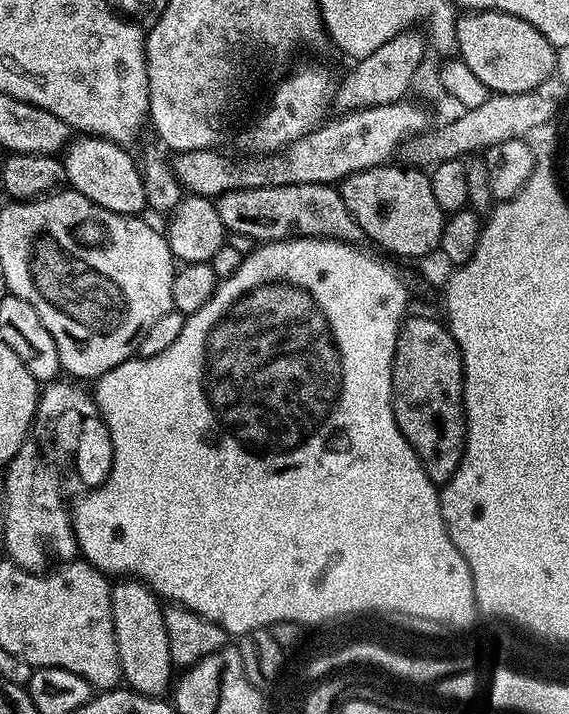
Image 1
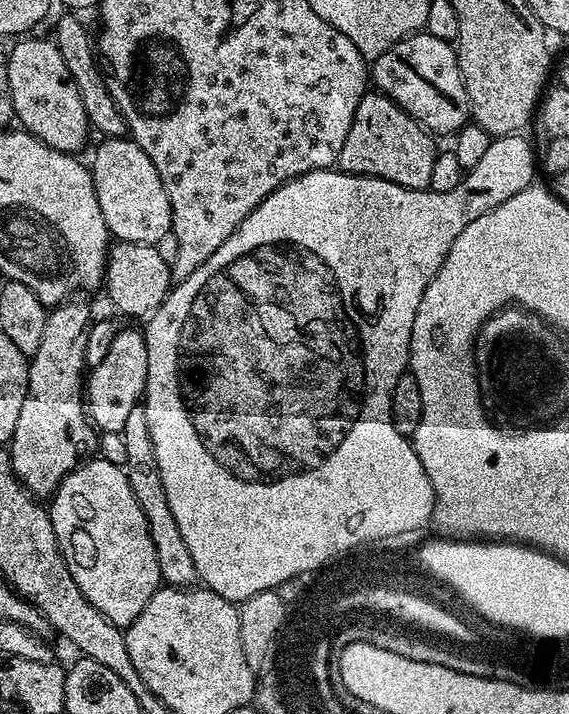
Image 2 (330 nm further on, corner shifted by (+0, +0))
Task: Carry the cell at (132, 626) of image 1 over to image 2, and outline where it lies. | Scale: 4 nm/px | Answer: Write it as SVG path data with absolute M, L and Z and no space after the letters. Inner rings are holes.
M96 458L85 459L56 487L47 505L48 517L52 520L66 566L74 582L78 582L78 590L82 590L90 606L124 630L134 622L134 618L138 618L138 614L142 614L142 610L146 610L146 602L150 602L162 586L158 554L154 554L146 514L142 514L142 506L138 506L138 498L134 498L134 490L130 490L123 467L108 460L92 459Z

